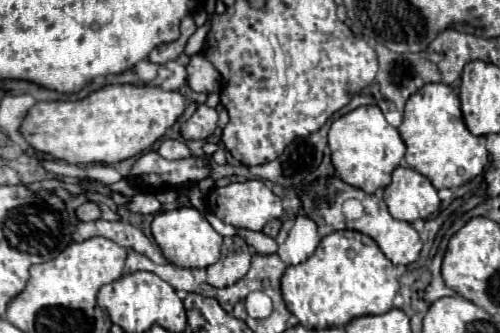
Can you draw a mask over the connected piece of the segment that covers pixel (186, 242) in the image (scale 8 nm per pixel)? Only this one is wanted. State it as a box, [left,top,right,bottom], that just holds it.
[151,207,223,269]

